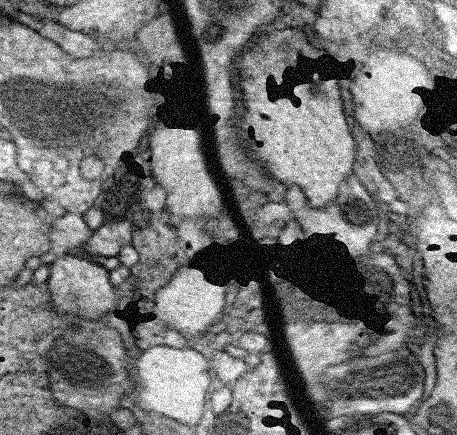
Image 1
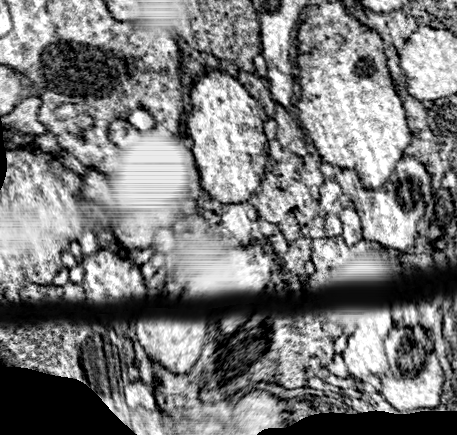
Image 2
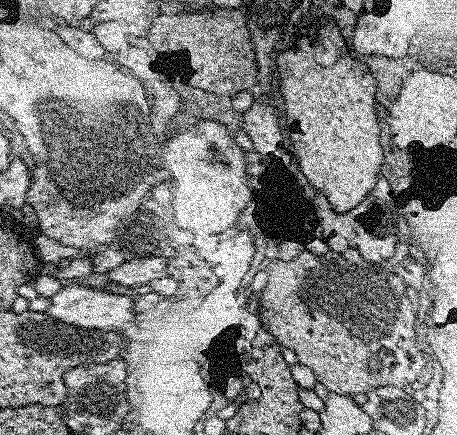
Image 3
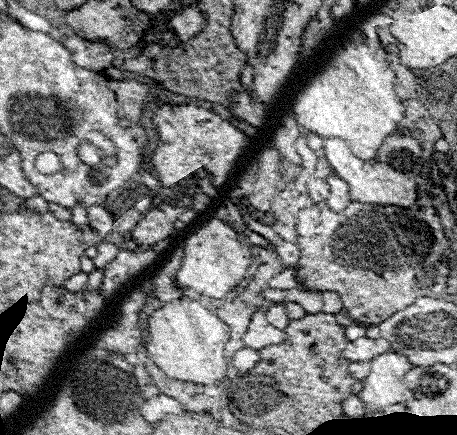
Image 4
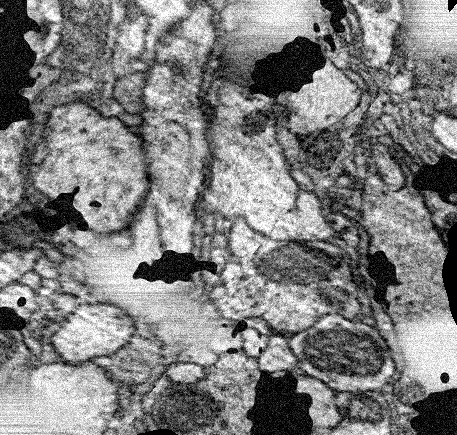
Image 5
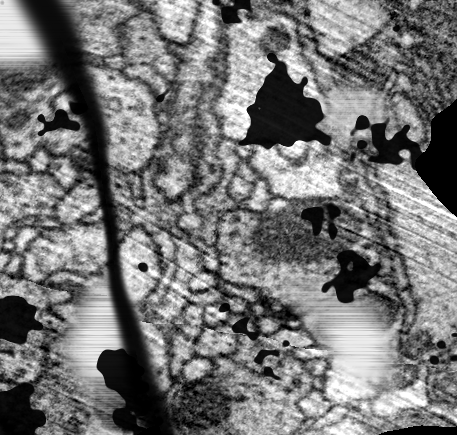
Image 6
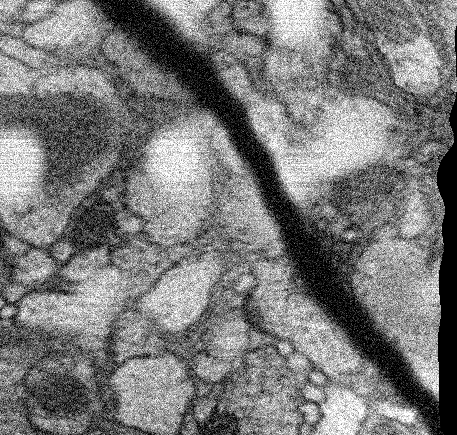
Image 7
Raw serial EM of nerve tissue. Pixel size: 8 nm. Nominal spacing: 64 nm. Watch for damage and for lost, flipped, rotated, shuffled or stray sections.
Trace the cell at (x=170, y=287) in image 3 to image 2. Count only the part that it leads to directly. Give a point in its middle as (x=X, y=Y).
(x=164, y=240)

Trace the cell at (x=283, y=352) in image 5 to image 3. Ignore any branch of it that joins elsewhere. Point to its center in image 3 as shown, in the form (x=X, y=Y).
(x=310, y=400)

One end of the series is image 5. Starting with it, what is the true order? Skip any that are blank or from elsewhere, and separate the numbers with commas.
5, 6, 4, 2, 1, 7, 3

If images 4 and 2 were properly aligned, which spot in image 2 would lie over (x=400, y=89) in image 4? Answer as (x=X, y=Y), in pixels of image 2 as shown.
(x=409, y=117)

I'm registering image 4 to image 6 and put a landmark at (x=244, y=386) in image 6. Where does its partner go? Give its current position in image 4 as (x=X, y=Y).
(x=296, y=380)

